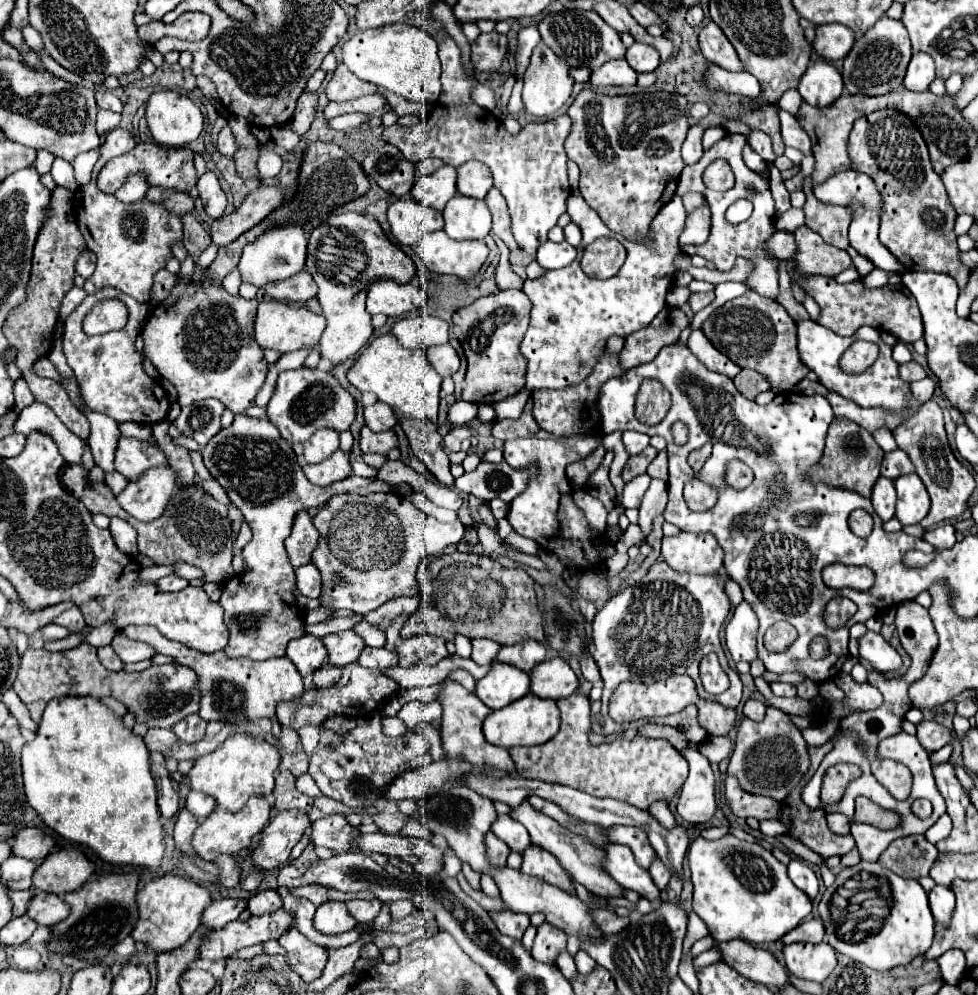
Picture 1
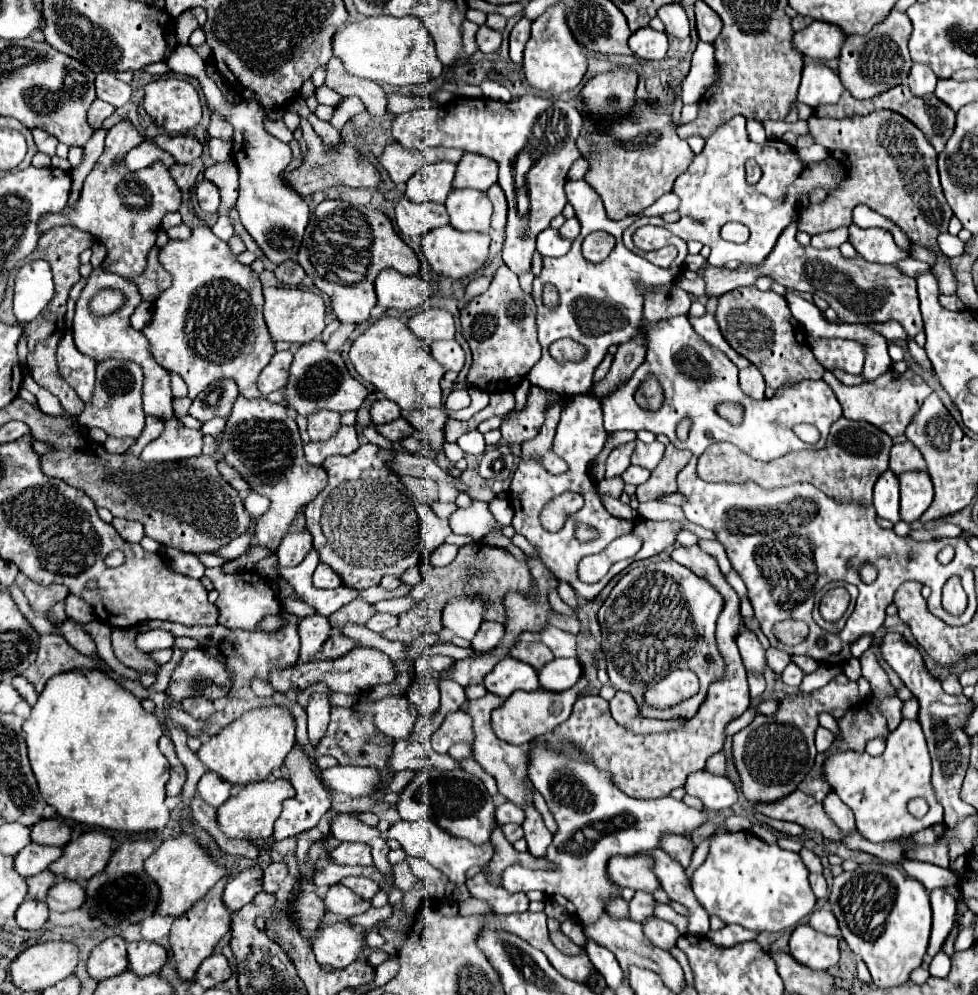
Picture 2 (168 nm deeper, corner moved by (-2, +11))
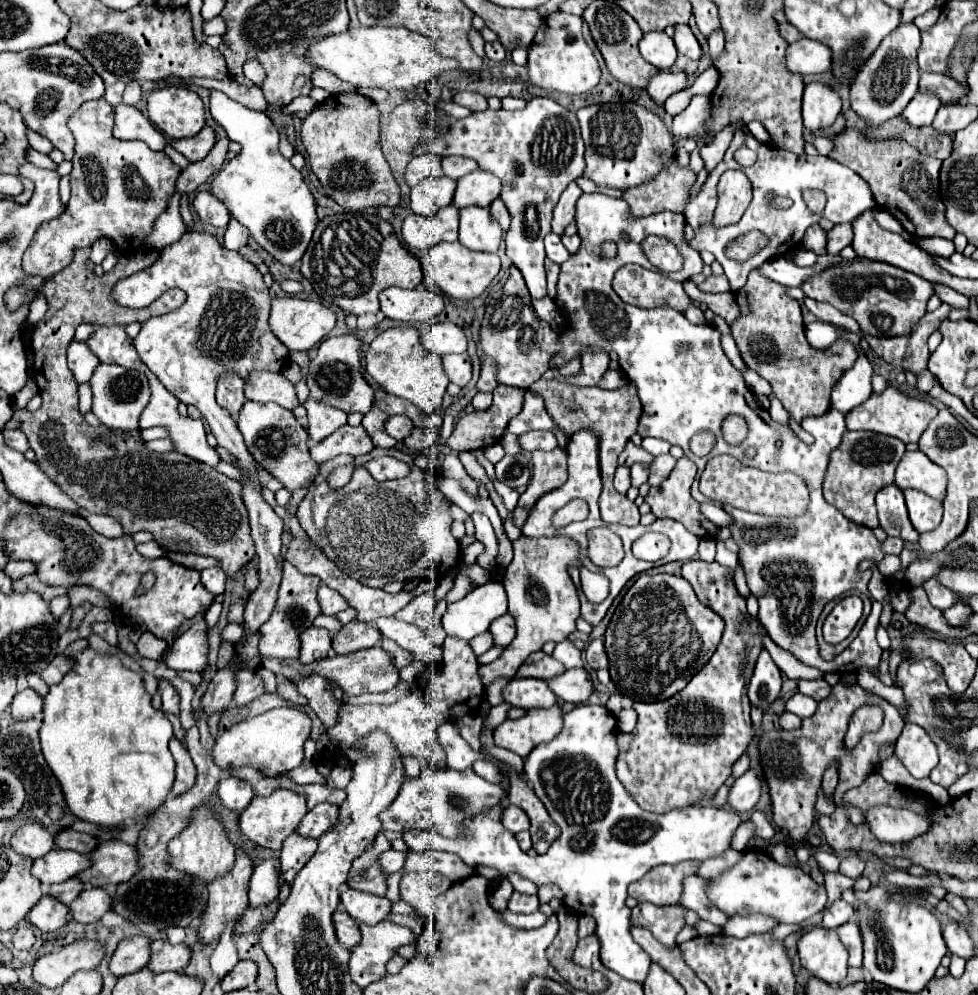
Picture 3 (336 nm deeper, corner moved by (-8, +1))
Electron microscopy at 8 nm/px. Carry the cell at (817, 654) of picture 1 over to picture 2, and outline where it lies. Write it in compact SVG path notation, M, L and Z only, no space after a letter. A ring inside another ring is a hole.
M793 655L792 662L799 666L805 674L814 672L819 663L807 655Z

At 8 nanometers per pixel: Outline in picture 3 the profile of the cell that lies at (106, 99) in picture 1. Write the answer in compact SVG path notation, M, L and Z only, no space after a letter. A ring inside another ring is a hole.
M116 82L116 84L112 84L112 86L106 86L106 94L104 94L104 98L108 100L108 104L112 104L112 106L116 106L118 102L122 102L122 92L124 92L124 82Z

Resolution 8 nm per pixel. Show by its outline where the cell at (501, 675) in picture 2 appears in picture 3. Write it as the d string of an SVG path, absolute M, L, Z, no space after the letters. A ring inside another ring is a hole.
M516 678L504 688L504 700L512 706L532 710L532 708L550 708L558 702L556 694L548 688L544 680L538 678Z

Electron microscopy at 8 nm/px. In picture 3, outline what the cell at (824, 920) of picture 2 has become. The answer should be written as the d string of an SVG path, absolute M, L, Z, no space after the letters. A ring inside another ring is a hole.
M856 920L846 922L844 926L840 926L838 936L842 940L842 944L848 948L850 952L850 966L860 966L862 968L862 938L860 938L860 926L856 926Z

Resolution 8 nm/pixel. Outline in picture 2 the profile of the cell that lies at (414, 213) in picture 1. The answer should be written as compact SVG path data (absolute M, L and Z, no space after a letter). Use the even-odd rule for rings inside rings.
M402 198L396 204L396 224L404 236L420 240L428 230L448 224L448 212L444 204L426 202L418 204Z

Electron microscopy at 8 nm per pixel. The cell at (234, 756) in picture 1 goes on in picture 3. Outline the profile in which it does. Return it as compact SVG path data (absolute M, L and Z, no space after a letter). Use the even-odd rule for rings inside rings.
M276 708L268 710L260 716L246 718L232 728L228 728L220 738L216 738L214 744L214 762L222 770L230 768L240 768L240 766L254 766L260 770L262 776L274 778L278 774L284 774L296 766L302 764L304 760L304 742L310 738L312 730L312 720L302 708Z

